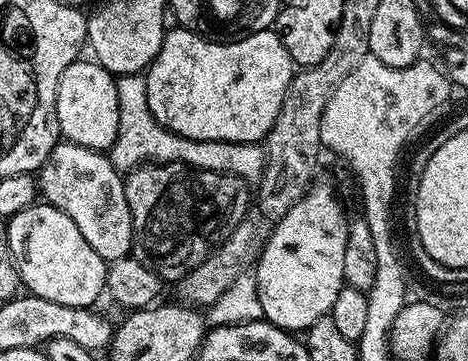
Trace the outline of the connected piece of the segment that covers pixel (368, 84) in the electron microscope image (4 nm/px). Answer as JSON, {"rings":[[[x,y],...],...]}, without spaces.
{"rings":[[[367,57],[340,81],[340,85],[332,93],[328,105],[322,111],[320,121],[320,141],[328,152],[335,151],[350,162],[350,167],[358,177],[359,187],[366,191],[362,195],[362,211],[364,222],[368,225],[368,233],[372,233],[372,241],[378,239],[380,233],[388,236],[395,234],[390,224],[390,210],[394,207],[394,170],[398,167],[398,154],[402,146],[414,135],[414,130],[446,103],[452,92],[452,84],[441,66],[433,67],[427,61],[419,61],[404,69],[392,69],[392,65],[384,65],[384,61]]]}

